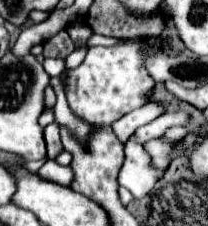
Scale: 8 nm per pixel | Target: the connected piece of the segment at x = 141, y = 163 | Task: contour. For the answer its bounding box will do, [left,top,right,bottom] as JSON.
[119,136,163,198]

